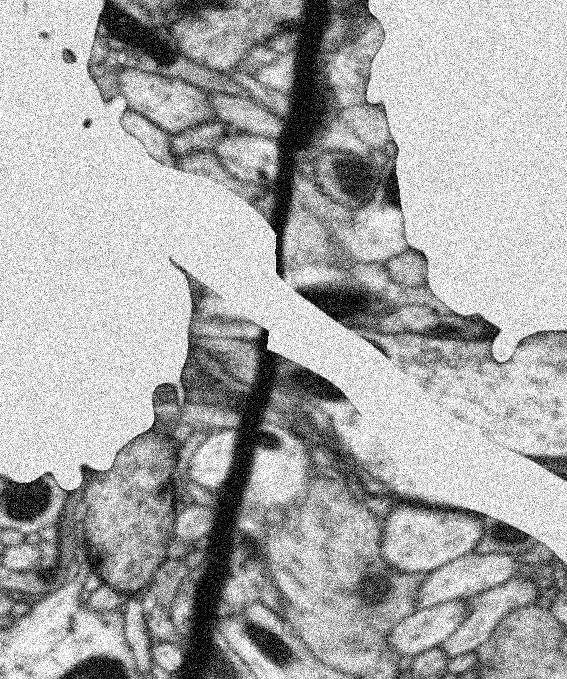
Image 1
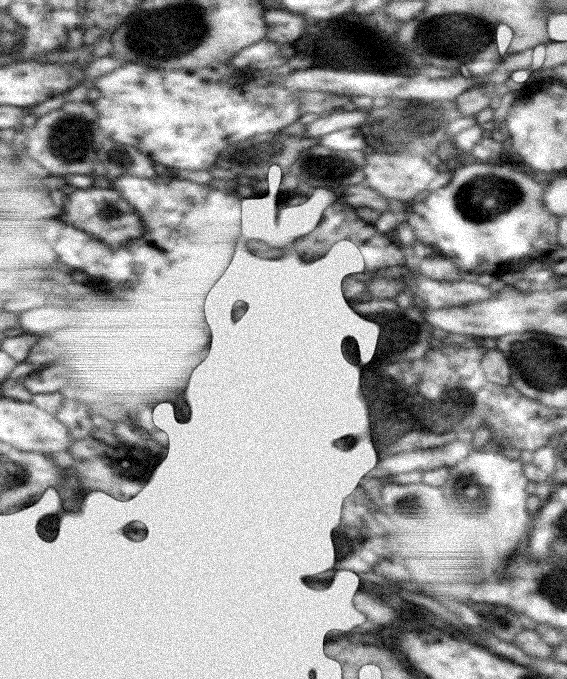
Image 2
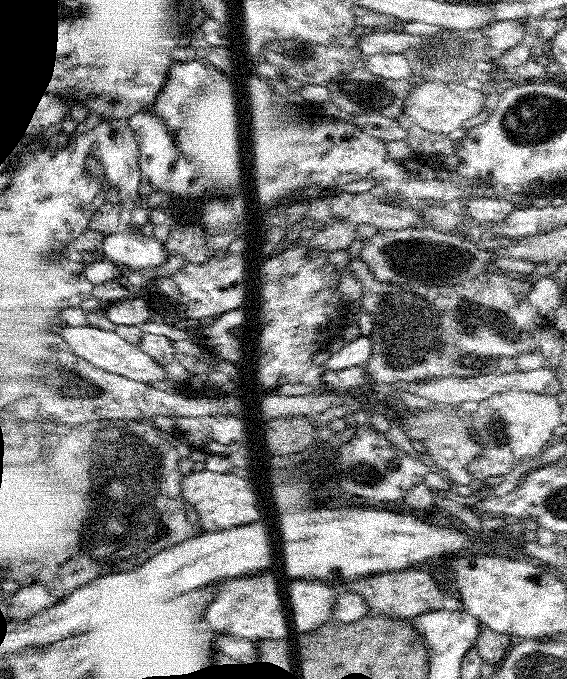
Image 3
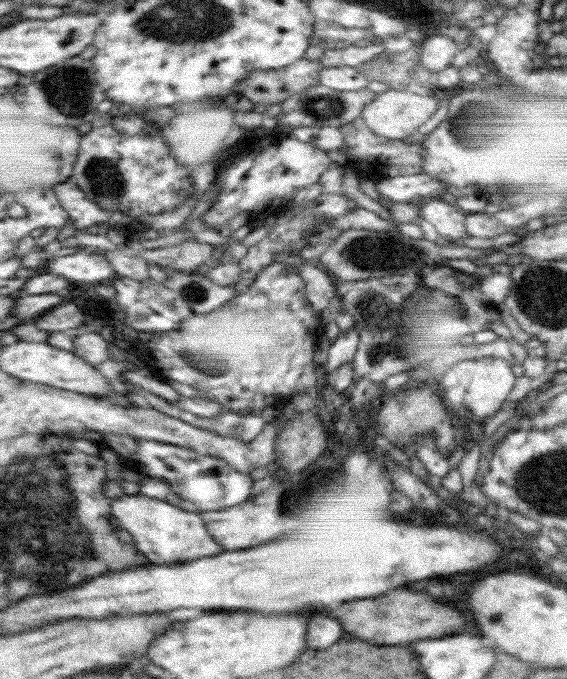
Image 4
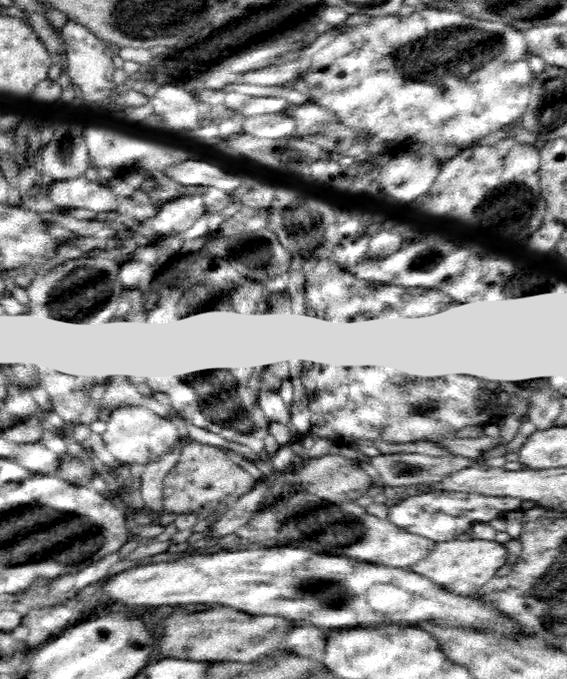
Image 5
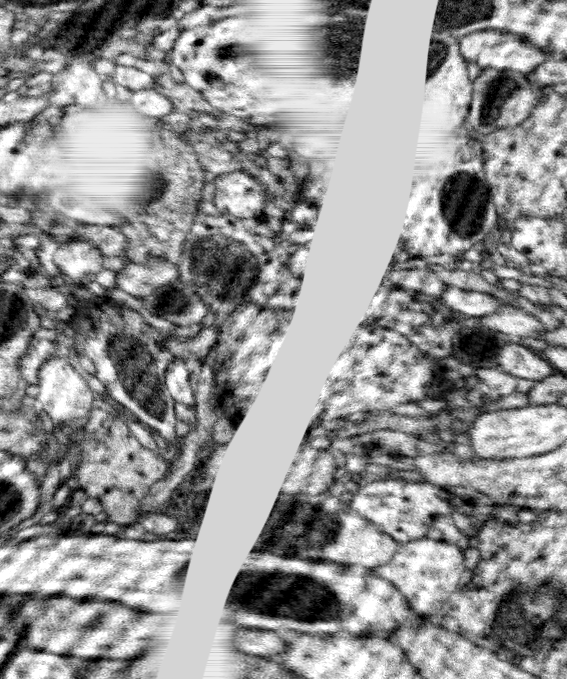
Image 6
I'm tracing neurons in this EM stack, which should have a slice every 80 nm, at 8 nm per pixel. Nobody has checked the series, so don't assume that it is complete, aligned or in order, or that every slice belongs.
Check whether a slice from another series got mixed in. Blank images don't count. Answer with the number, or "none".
1

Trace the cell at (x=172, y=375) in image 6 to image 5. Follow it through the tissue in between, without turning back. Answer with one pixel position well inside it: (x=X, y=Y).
(x=271, y=406)

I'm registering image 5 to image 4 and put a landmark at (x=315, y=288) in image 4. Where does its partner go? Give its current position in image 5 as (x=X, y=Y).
(x=301, y=289)

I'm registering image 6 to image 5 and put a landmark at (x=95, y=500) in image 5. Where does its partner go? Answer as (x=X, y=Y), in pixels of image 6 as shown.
(x=23, y=468)

